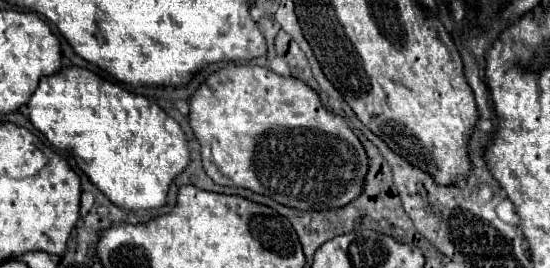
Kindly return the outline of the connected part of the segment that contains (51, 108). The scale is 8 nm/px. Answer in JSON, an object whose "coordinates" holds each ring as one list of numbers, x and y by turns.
{"coordinates":[[62,67,58,73,54,75,46,75,40,79,38,83,38,89,34,91,34,95,30,97,28,101,28,111,30,111,30,121,32,125,60,151,66,151,68,155,72,155,76,161,78,161,78,167,88,175,88,179,118,207,124,207,124,209,132,209,132,211,138,211,138,209,154,209,154,207,162,207,166,203,166,191,168,191,168,185,170,181,188,165,188,147,186,147,186,137,180,129,180,125,168,117,154,101,148,101,144,95,136,95,136,93,130,93,126,89,122,89,120,85,114,85,106,79,102,79,100,75,88,71,88,69,82,69,82,67]]}

